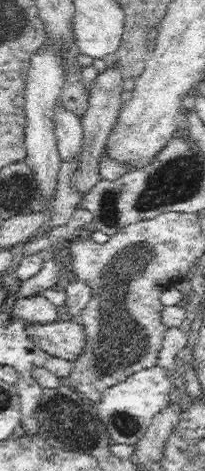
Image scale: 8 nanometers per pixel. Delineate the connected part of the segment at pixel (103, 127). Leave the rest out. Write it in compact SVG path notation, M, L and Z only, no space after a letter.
M115 64L108 67L94 80L94 84L90 89L90 98L88 99L88 108L82 115L82 128L83 128L83 146L79 155L78 166L75 172L70 177L70 182L73 190L81 191L83 195L87 195L99 181L100 177L100 161L104 154L106 141L109 134L113 131L120 109L125 102L121 100L121 92L124 91L123 81L125 77L122 76L122 71Z

